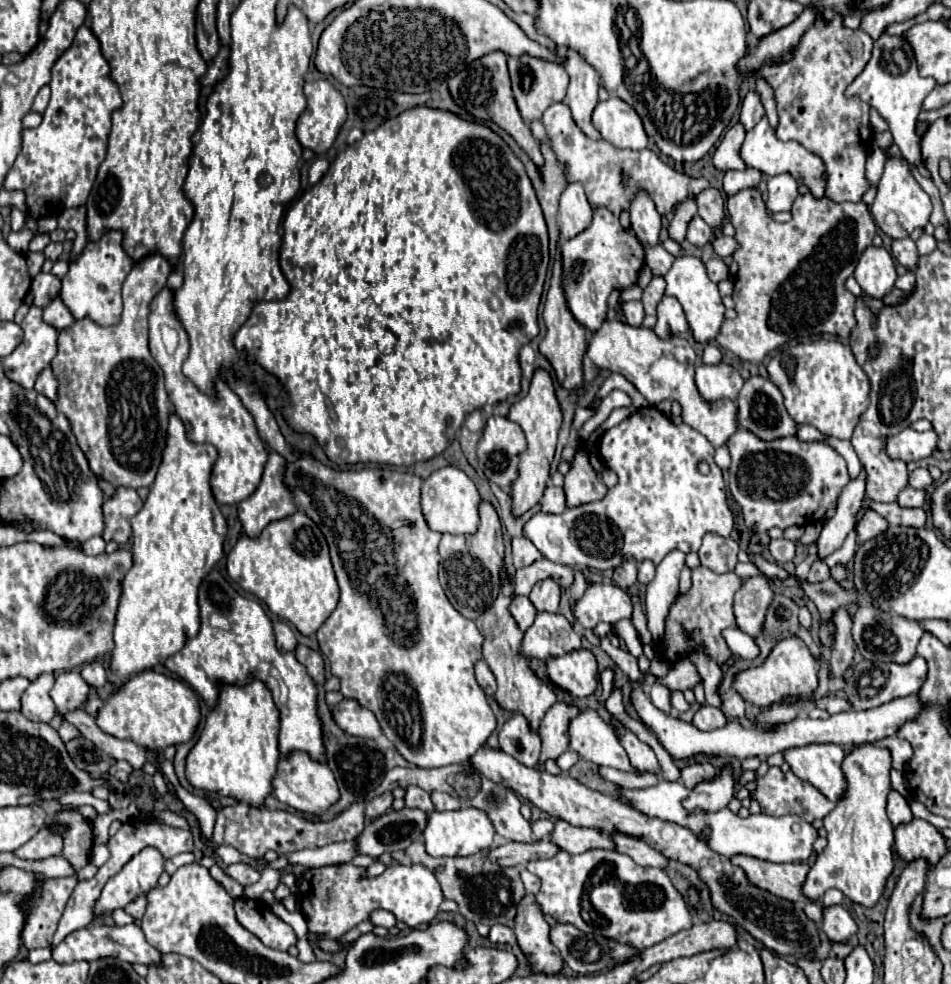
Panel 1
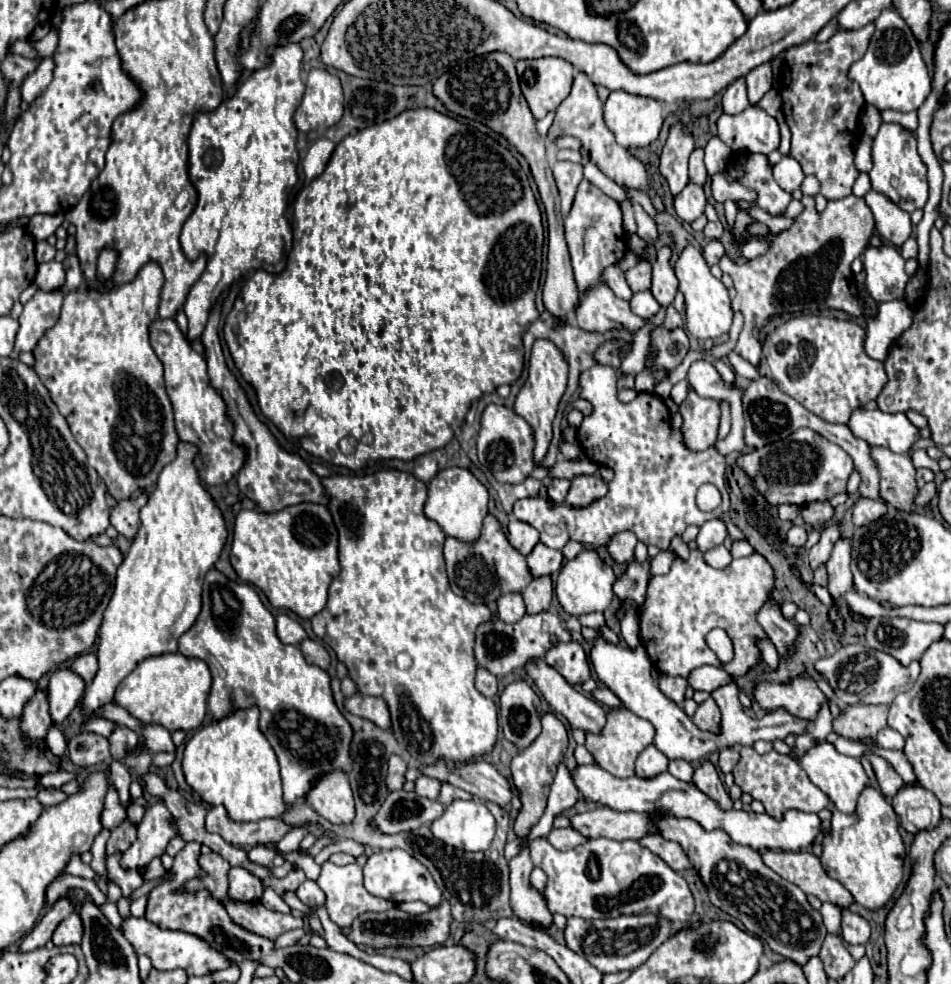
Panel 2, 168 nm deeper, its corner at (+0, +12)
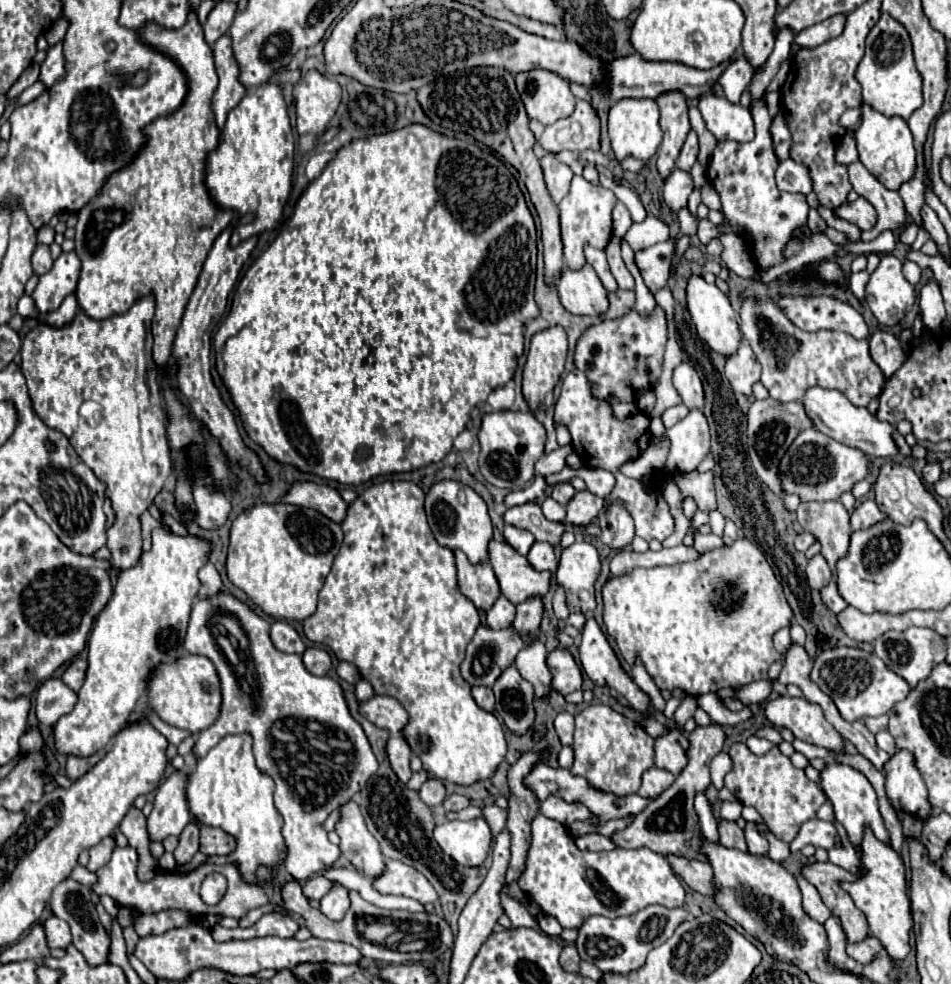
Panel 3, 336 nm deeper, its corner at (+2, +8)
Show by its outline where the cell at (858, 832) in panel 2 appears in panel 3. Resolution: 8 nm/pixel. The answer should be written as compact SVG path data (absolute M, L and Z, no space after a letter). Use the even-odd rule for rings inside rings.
M866 830L862 846L860 846L860 860L866 868L864 876L858 876L858 882L842 884L844 890L852 896L856 908L866 914L870 924L870 936L878 938L884 950L894 960L904 960L910 952L910 932L912 932L912 908L910 898L906 894L906 878L904 878L904 864L902 858L886 844L882 844L870 830Z

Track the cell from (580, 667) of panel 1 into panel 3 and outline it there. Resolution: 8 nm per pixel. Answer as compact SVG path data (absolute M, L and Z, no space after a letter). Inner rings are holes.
M556 648L552 650L548 656L546 656L546 662L550 660L550 674L552 674L552 682L550 682L550 688L554 692L560 692L560 694L570 694L574 690L580 690L582 686L582 672L578 668L578 664L574 662L572 654L564 648Z

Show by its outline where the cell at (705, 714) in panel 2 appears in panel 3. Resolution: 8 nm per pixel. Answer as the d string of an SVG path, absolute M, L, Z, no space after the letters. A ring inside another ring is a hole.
M710 724L706 728L696 728L690 736L690 750L688 754L688 764L686 768L676 776L674 784L654 802L650 802L646 806L646 814L644 810L634 818L634 822L616 832L612 836L614 844L620 848L650 848L652 852L660 854L660 856L684 856L688 860L700 860L700 862L708 862L706 854L700 852L702 842L704 842L704 834L698 826L698 816L694 812L694 796L704 792L710 786L710 762L712 758L722 750L724 746L724 732L718 724Z

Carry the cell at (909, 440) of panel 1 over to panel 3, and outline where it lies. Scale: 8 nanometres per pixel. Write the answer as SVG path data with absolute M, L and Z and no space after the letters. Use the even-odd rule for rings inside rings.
M812 386L802 396L802 406L806 410L806 416L810 418L814 430L834 438L836 442L842 442L846 446L858 448L866 452L868 456L894 456L898 452L894 440L892 440L892 426L888 422L880 422L874 414L870 414L866 408L858 408L848 402L848 398L838 390L826 390L820 386Z

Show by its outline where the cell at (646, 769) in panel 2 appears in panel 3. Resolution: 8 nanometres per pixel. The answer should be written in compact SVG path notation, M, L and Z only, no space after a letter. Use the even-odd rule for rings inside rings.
M650 768L644 776L642 776L642 786L638 790L638 794L642 798L658 798L670 784L674 782L674 776L666 770L660 768Z

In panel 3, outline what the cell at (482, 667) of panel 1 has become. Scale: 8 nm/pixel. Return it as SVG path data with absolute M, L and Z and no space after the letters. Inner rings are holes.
M484 686L472 688L472 698L476 700L476 704L478 704L482 710L494 712L494 694L492 694L492 688L484 688Z

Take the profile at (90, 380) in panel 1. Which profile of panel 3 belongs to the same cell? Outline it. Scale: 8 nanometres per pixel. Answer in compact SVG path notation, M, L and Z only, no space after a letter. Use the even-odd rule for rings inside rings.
M146 296L146 298L140 298L136 300L136 304L122 316L112 316L112 318L106 318L106 320L92 320L88 318L82 310L76 314L74 322L64 326L64 328L50 328L50 326L44 326L44 324L38 324L34 326L22 340L22 372L24 372L24 378L26 378L26 384L28 384L28 394L30 394L30 400L32 400L32 408L34 412L52 428L58 428L60 432L64 432L72 444L72 448L76 450L76 454L82 458L82 462L92 468L92 472L108 486L108 494L112 498L112 508L116 512L116 522L106 530L108 534L108 550L110 550L110 566L114 570L126 570L130 566L136 566L138 564L138 558L142 556L142 538L140 538L140 514L144 510L148 510L148 506L154 502L156 494L164 488L164 482L166 478L172 474L172 456L170 456L170 446L168 446L168 436L166 436L166 412L164 412L164 404L162 404L162 392L160 392L160 386L158 386L158 370L152 362L152 330L150 330L150 322L152 322L152 316L154 316L154 298L152 296ZM86 401L94 401L99 404L100 412L96 414L96 420L99 421L97 425L90 425L86 418L78 416L78 408L80 404Z

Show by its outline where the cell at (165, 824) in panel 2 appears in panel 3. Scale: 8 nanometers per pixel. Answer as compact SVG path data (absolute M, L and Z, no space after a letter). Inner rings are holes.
M176 770L156 790L154 810L148 816L148 834L152 840L162 842L170 834L178 836L192 820L190 808L186 806L186 778L186 772Z

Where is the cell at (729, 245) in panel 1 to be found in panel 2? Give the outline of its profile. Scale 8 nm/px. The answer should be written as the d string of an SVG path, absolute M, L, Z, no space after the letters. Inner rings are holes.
M708 222L706 228L704 228L704 234L706 234L706 238L710 238L710 240L722 238L724 232L726 232L726 228L724 228L722 222Z

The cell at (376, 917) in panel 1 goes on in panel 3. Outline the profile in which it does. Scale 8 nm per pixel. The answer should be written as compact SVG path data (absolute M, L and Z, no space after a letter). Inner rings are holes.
M336 884L322 900L320 900L320 912L330 920L342 920L348 912L350 900L348 890L342 884Z

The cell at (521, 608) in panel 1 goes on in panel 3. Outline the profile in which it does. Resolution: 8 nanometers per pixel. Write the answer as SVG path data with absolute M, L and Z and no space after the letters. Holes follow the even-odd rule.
M498 598L496 604L490 608L490 612L486 612L486 626L492 630L502 630L508 628L510 622L514 620L516 608L508 598Z

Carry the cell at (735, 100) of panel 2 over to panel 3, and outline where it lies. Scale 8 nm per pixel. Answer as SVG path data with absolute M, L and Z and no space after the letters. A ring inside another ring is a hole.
M738 54L734 60L728 62L728 66L722 72L722 76L718 78L718 82L730 102L734 102L734 104L740 102L740 94L748 88L752 74L754 74L754 68L750 66L750 62L744 54Z

